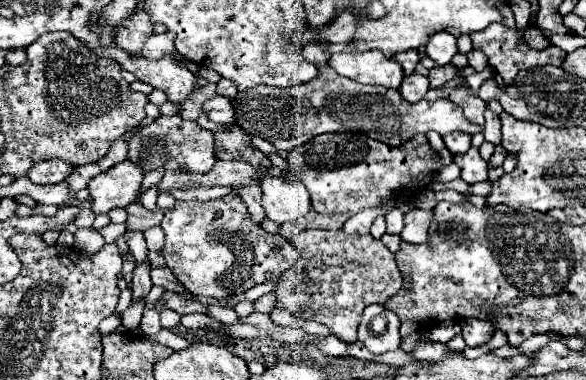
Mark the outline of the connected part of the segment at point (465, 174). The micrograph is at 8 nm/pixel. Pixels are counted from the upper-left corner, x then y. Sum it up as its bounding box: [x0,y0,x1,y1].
[454,147,488,183]

